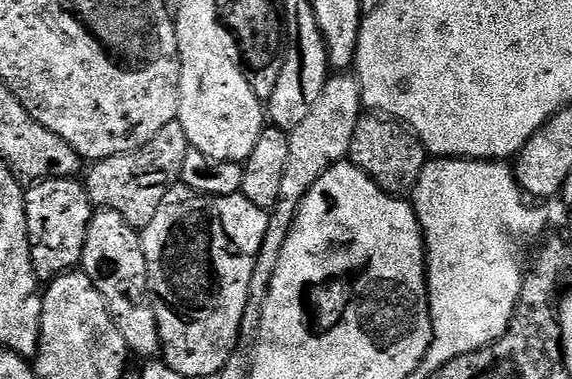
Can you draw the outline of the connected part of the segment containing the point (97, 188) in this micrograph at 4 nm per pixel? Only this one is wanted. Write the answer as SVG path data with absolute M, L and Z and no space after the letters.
M176 122L163 126L159 134L147 146L134 152L112 156L106 160L98 160L92 165L89 177L83 183L89 200L98 209L106 212L118 212L138 230L144 230L155 218L163 198L181 179L183 158L189 153L189 139L183 134L183 126Z

